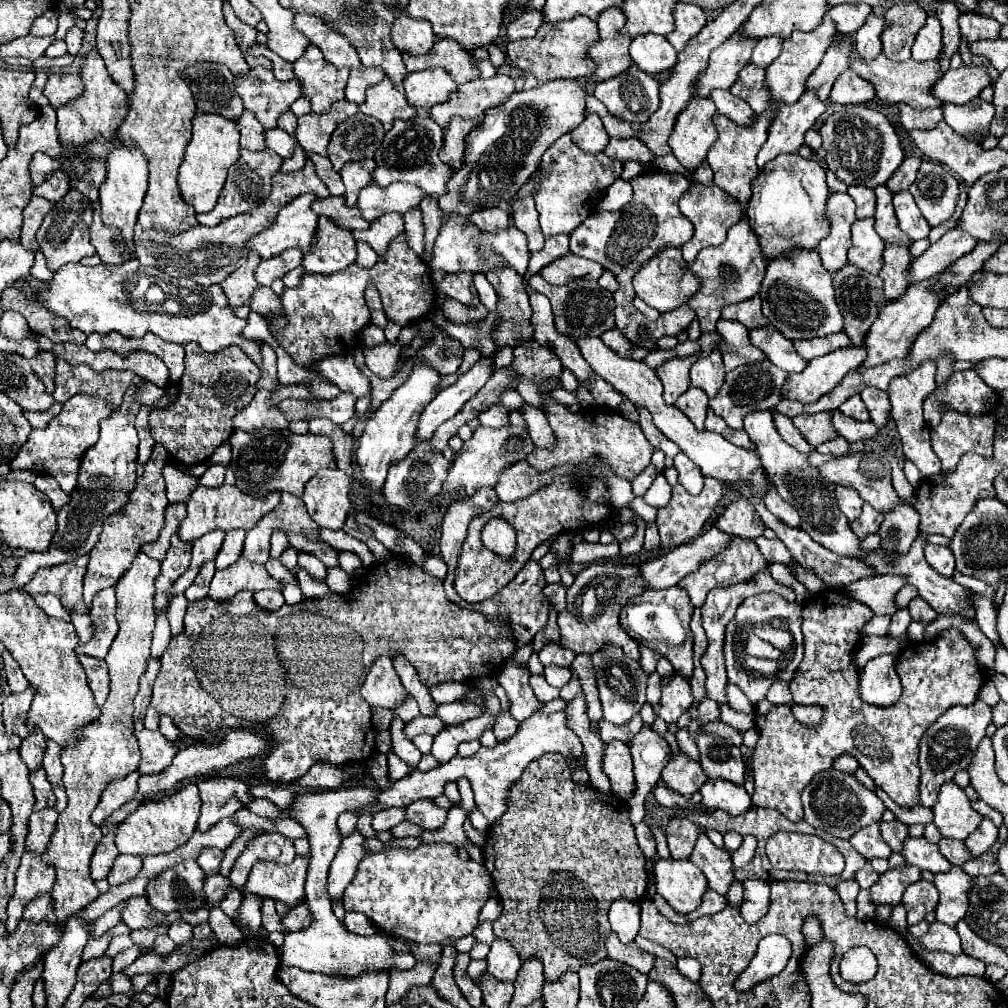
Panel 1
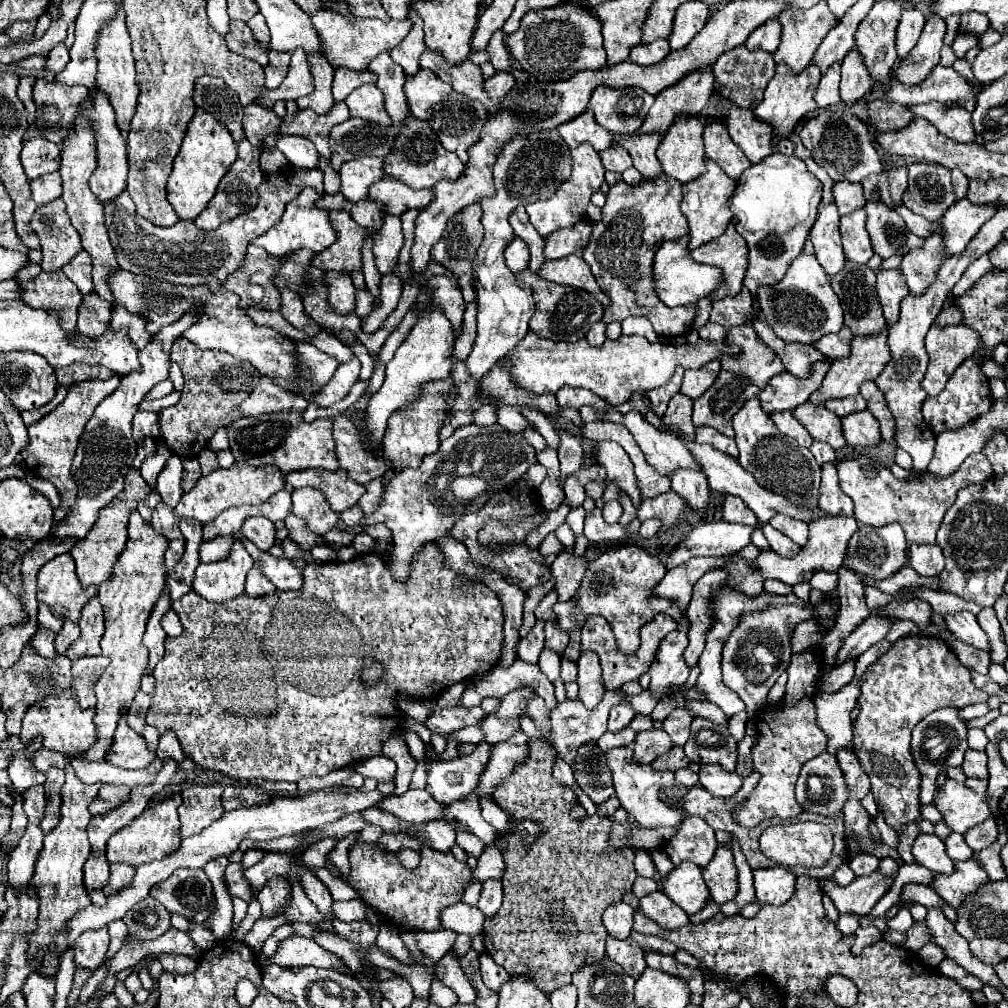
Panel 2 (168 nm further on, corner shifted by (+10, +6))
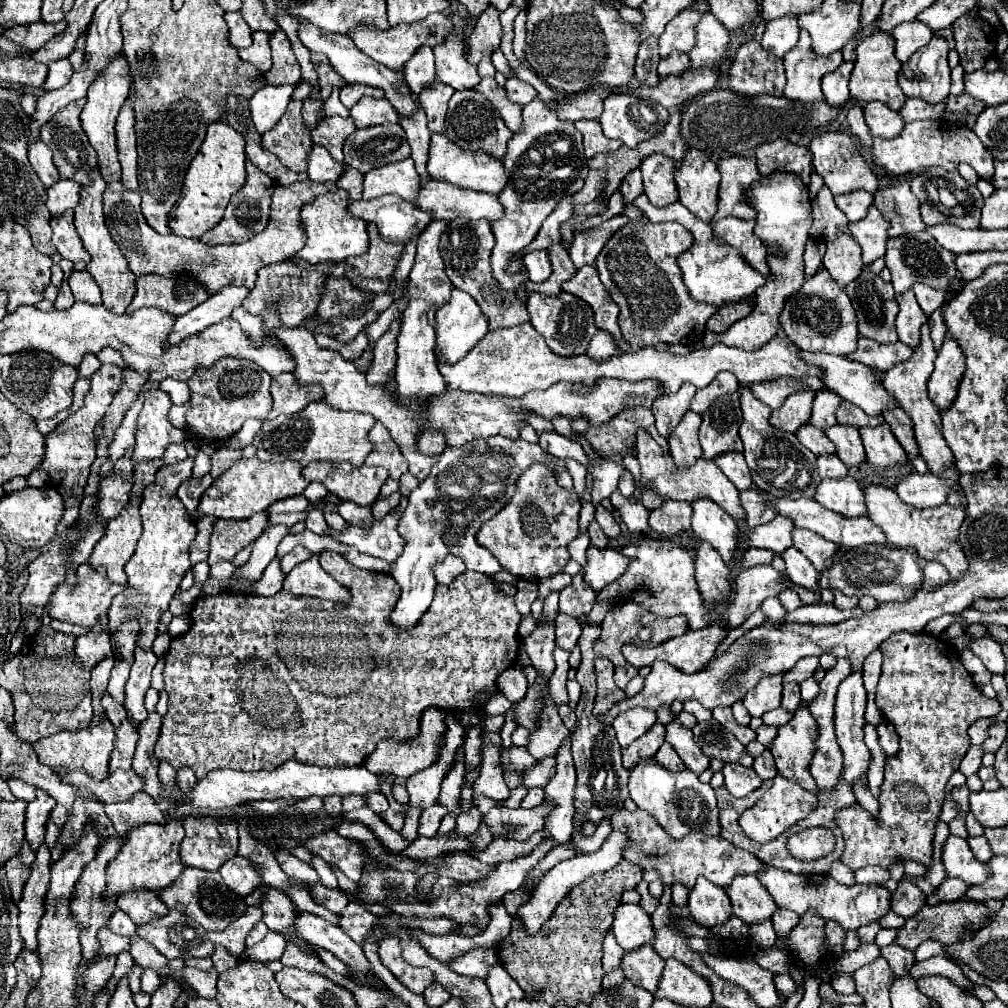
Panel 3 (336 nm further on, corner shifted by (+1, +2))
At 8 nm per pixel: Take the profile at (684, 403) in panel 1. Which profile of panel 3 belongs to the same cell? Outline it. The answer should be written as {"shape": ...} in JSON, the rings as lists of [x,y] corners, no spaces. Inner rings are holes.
{"shape":[[[690,410],[680,420],[678,428],[674,428],[674,432],[670,432],[670,436],[668,436],[670,454],[672,454],[674,462],[678,464],[678,468],[686,468],[702,456],[702,448],[698,444],[698,426],[700,426],[700,422],[702,422],[700,414]]]}

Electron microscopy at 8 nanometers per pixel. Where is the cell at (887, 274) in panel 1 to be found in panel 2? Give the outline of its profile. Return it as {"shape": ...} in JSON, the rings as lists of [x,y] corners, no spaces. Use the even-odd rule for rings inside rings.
{"shape":[[[879,270],[877,272],[877,294],[883,306],[887,326],[899,320],[899,304],[909,294],[905,276],[899,270]]]}

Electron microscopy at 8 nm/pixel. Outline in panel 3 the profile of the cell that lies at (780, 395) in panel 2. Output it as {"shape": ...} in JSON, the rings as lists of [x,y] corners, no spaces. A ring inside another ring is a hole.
{"shape":[[[800,390],[788,396],[778,410],[772,410],[770,424],[774,428],[794,432],[800,424],[806,424],[810,420],[814,396],[816,396],[816,390]]]}

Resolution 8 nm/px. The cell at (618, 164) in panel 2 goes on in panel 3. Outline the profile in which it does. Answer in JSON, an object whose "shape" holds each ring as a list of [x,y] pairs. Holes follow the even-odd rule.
{"shape":[[[638,168],[634,172],[628,172],[626,180],[622,180],[622,184],[620,184],[620,192],[624,196],[624,202],[632,202],[638,194],[644,192],[644,188],[642,188],[642,176],[640,176]]]}

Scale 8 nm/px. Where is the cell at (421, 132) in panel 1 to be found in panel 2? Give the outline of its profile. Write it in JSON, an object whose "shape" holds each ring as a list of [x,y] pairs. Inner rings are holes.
{"shape":[[[411,116],[409,120],[405,120],[403,132],[395,138],[393,152],[385,162],[385,172],[389,172],[391,178],[401,180],[403,184],[409,184],[411,188],[433,188],[439,180],[461,178],[465,174],[465,164],[453,152],[447,152],[443,148],[429,122]]]}

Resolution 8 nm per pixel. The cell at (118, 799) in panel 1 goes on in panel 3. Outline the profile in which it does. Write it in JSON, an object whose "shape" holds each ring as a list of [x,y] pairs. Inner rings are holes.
{"shape":[[[138,792],[126,802],[104,804],[104,808],[118,834],[126,834],[128,830],[146,822],[160,824],[166,820],[164,814],[158,808],[154,808],[154,800],[146,792]]]}

